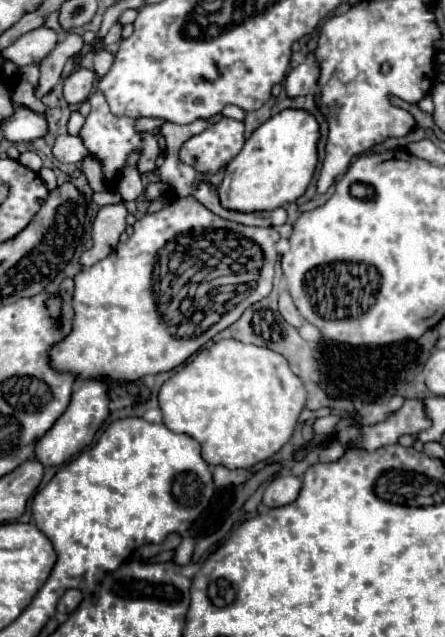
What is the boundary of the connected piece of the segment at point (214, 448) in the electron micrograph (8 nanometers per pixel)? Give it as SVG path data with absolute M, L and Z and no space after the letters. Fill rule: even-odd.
M222 339L190 357L188 363L162 385L158 401L164 413L164 425L174 433L194 437L202 445L202 457L208 465L250 469L256 463L270 459L292 437L298 415L306 405L306 389L280 353L268 347L246 345L236 339Z

